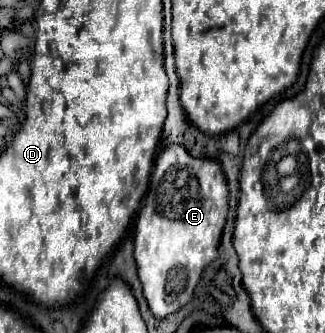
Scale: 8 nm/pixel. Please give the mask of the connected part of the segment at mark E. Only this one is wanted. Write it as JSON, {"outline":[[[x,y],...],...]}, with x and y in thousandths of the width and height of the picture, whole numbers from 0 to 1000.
{"outline":[[[520,435],[477,483],[458,568],[440,592],[434,628],[415,658],[415,784],[428,808],[428,838],[440,850],[440,886],[477,940],[477,952],[514,952],[594,892],[600,856],[618,838],[625,808],[668,778],[668,736],[705,634],[705,568],[698,538],[655,477],[594,471],[557,435]]]}

